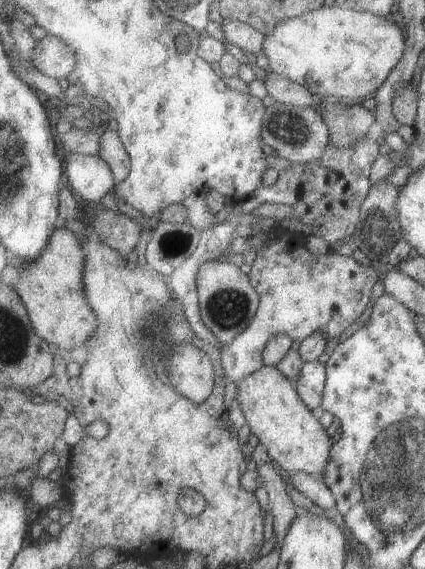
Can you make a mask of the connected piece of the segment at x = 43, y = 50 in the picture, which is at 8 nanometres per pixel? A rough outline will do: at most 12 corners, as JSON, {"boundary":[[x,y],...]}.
{"boundary":[[59,35],[39,42],[35,66],[69,78],[79,56]]}

